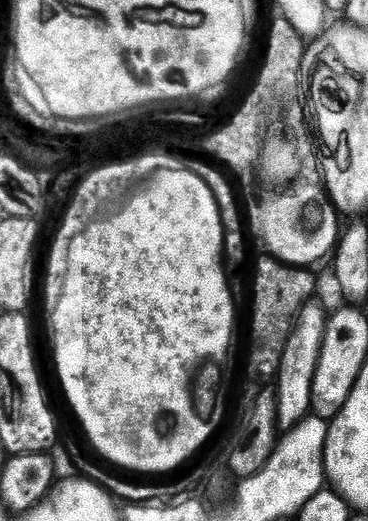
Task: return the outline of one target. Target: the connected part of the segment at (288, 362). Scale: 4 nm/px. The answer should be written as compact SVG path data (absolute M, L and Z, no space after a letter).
M311 300L298 313L294 329L290 331L290 339L284 348L282 363L276 375L276 422L282 425L283 431L288 431L311 413L310 397L312 396L312 376L316 376L316 364L320 360L320 348L324 344L324 332L328 310Z

